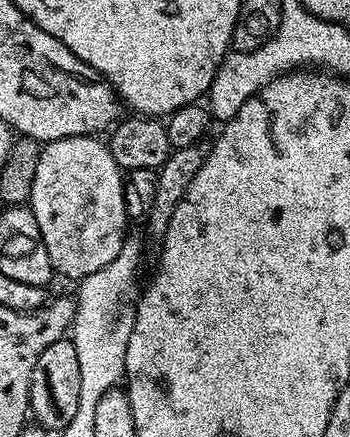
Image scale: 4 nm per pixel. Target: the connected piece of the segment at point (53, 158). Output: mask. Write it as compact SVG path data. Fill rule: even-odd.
M95 135L85 137L66 137L60 141L48 141L43 145L41 151L41 159L37 159L37 175L33 175L33 187L31 188L31 199L29 207L33 211L33 215L37 219L37 227L41 227L41 239L45 243L45 251L49 251L49 263L52 270L56 274L59 273L63 277L75 277L74 279L82 279L93 275L93 271L101 271L109 263L113 263L113 259L117 259L117 255L121 251L125 240L123 232L127 229L129 218L125 211L125 199L123 198L123 179L124 174L119 168L119 164L113 159L110 148L106 144L99 142L100 138Z

